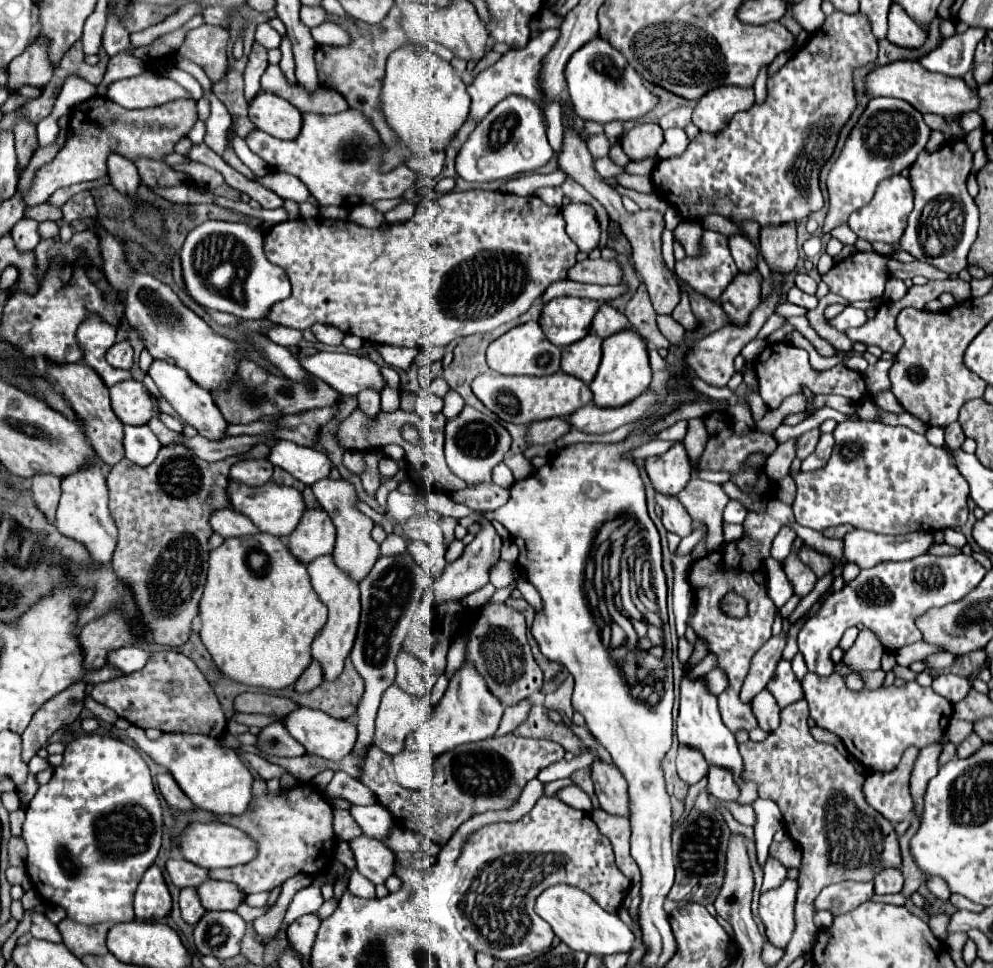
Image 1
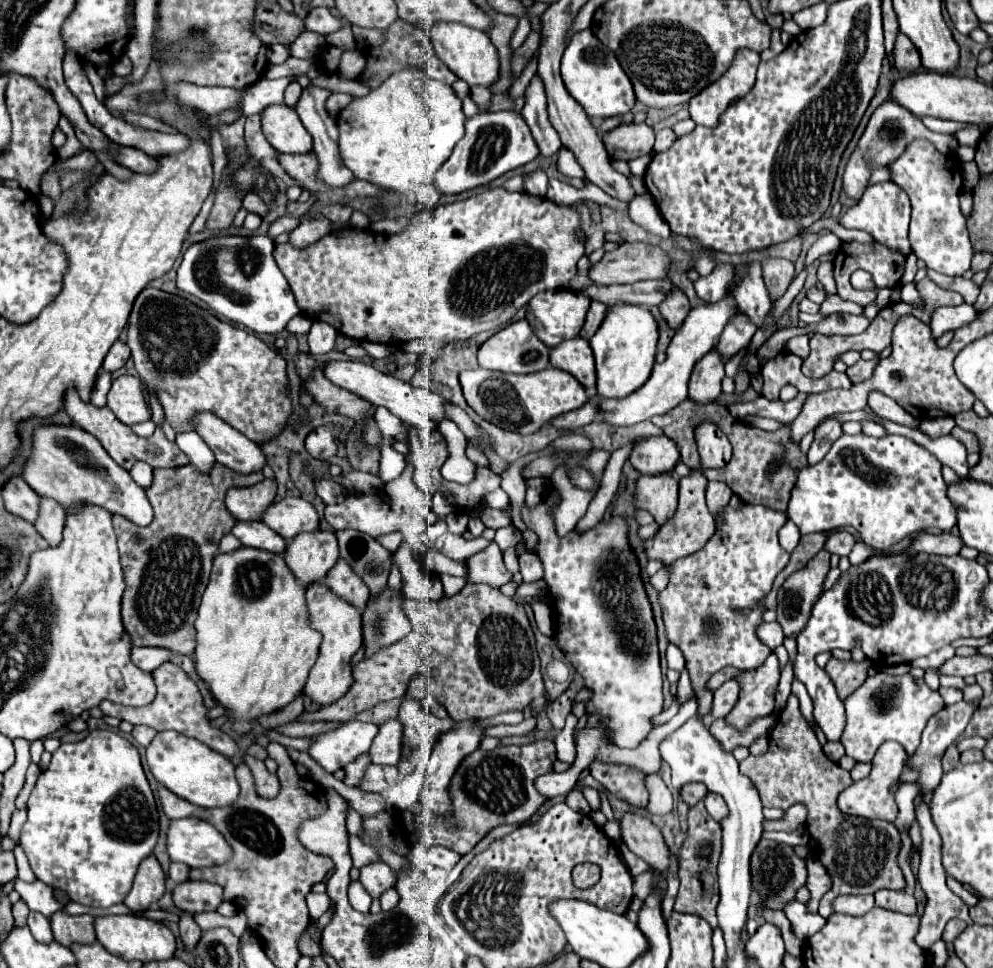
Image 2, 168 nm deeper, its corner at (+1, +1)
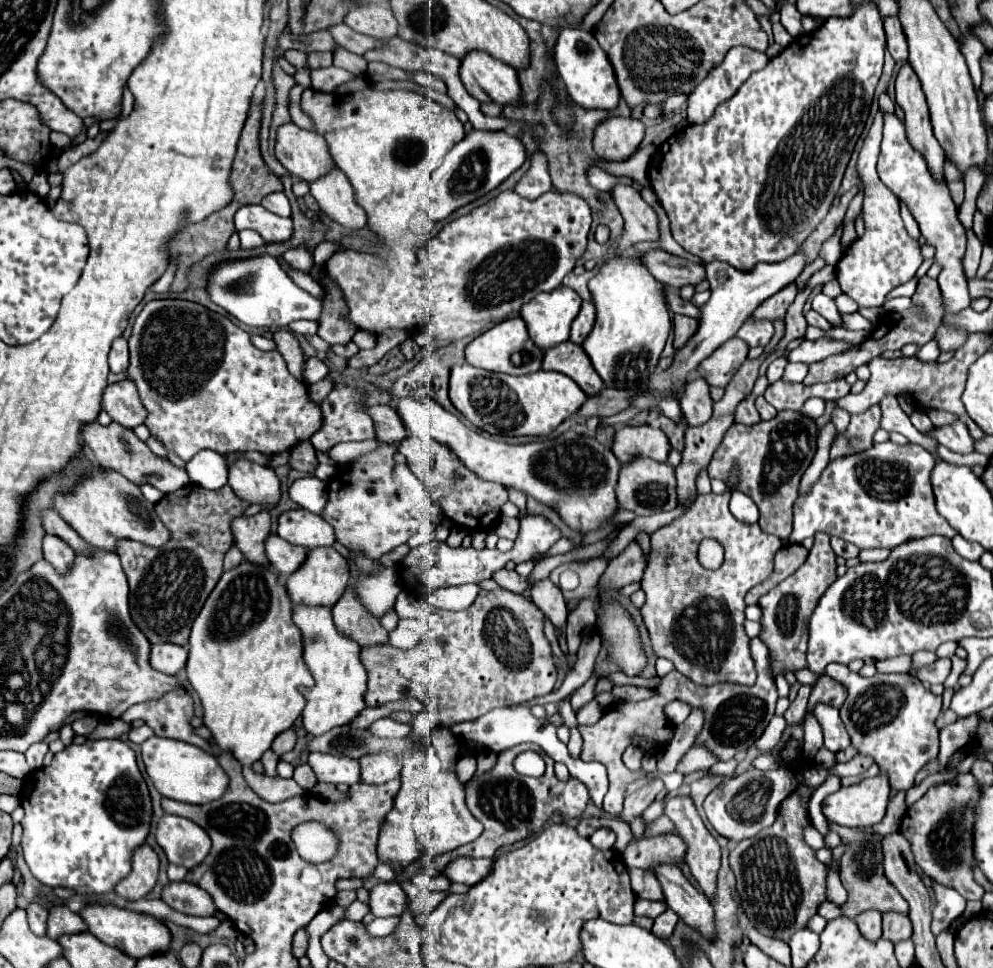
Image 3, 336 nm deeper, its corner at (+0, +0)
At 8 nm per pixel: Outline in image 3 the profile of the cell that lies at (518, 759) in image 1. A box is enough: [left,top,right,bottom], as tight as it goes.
[449,745,589,859]

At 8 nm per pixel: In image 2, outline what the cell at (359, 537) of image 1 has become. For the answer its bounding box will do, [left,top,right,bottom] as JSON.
[324,558,370,612]

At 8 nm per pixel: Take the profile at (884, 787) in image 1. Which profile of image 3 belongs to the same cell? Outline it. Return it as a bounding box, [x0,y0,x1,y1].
[823,775,891,829]

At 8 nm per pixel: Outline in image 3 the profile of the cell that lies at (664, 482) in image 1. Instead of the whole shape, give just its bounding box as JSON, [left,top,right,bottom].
[613,425,671,465]

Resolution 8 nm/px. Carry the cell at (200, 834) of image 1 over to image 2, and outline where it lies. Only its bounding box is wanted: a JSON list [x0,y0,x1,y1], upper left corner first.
[166,818,232,868]

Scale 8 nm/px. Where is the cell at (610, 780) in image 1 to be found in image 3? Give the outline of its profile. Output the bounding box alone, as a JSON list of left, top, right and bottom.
[655,863,713,937]

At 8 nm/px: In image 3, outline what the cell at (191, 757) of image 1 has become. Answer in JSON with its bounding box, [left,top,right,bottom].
[141,735,229,805]

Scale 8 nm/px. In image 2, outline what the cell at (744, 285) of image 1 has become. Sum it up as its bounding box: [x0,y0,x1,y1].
[716,312,756,364]

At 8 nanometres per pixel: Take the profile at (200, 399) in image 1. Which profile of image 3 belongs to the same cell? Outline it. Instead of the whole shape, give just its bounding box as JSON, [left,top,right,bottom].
[229,459,279,509]

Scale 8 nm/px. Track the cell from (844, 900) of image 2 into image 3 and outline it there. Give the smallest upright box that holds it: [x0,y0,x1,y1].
[855,911,881,939]

